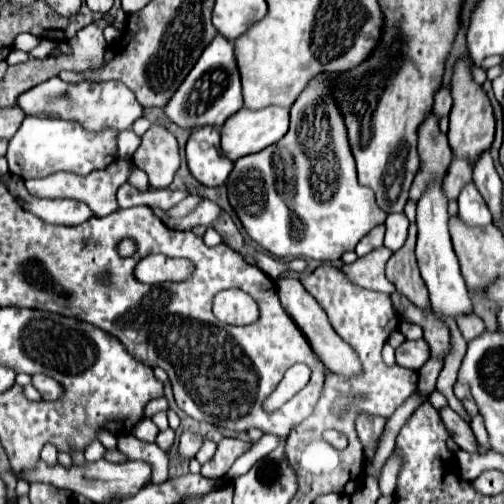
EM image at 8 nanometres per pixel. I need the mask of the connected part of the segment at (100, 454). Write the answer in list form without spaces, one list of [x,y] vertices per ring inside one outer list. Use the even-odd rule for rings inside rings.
[[[94,440],[94,442],[86,448],[86,460],[88,460],[88,462],[102,460],[102,458],[104,458],[104,452],[106,452],[106,448],[104,448],[98,440]]]

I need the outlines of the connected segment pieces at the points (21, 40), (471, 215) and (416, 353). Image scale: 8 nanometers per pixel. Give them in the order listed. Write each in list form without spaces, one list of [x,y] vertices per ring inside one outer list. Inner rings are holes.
[[[20,34],[20,36],[16,36],[16,40],[14,40],[14,48],[26,50],[26,52],[30,52],[32,48],[36,48],[38,44],[40,44],[40,38],[36,38],[36,36],[32,36],[32,34]]]
[[[468,182],[458,196],[458,206],[460,206],[460,216],[466,224],[470,226],[484,226],[492,222],[492,214],[480,194],[480,190],[476,188],[474,182]]]
[[[406,340],[398,350],[396,350],[396,362],[402,366],[410,366],[412,370],[418,370],[424,366],[424,362],[430,358],[428,344],[426,340]],[[410,356],[410,362],[408,362]]]

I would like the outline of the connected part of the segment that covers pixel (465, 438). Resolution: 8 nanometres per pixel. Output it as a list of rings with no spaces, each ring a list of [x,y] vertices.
[[[450,406],[438,410],[438,414],[440,414],[442,424],[444,424],[446,430],[450,432],[452,440],[454,440],[462,450],[466,450],[466,452],[476,452],[476,444],[474,444],[476,438],[474,438],[474,434],[472,434],[470,426],[468,426]]]

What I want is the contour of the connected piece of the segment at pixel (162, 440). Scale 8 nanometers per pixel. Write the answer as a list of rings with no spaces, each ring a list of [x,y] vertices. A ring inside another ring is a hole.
[[[168,428],[168,430],[164,430],[164,432],[160,432],[160,434],[156,436],[156,444],[158,444],[164,452],[168,452],[168,450],[172,448],[172,444],[174,444],[174,438],[176,438],[176,432],[174,432],[172,428]]]

